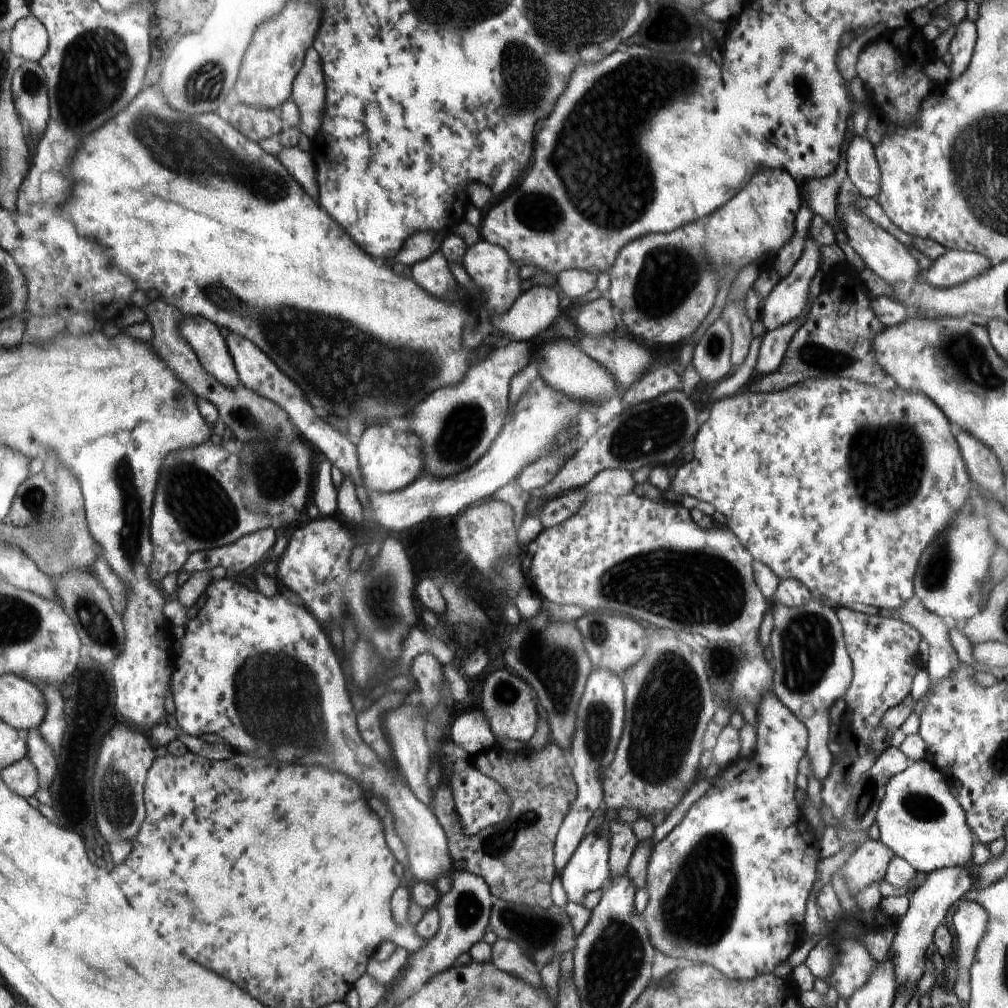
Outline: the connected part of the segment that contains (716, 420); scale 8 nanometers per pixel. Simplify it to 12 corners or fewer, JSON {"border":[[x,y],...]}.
{"border":[[926,394],[712,406],[669,490],[780,580],[898,610],[970,476]]}

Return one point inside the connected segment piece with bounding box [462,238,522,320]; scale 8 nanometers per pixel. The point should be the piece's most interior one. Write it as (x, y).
(487, 264)

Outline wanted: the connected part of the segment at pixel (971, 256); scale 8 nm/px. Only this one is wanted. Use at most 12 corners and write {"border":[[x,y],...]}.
{"border":[[948,249],[922,273],[933,287],[950,288],[990,270],[975,252]]}

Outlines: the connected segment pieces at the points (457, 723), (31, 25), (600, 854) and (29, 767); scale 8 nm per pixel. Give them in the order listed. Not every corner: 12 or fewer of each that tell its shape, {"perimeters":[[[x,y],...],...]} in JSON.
{"perimeters":[[[481,706],[460,714],[448,738],[472,756],[497,744]],[[33,14],[12,31],[12,52],[40,61],[51,36]],[[584,835],[560,878],[568,902],[608,883],[610,840]],[[30,757],[2,771],[8,786],[26,798],[43,787]]]}

